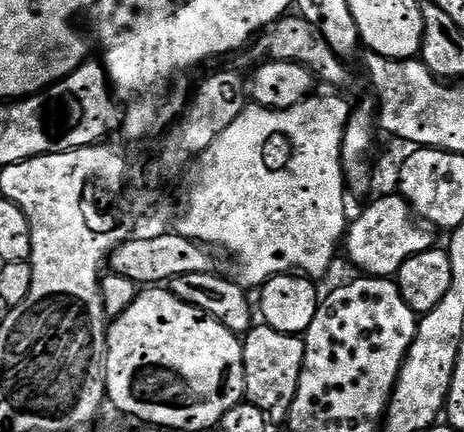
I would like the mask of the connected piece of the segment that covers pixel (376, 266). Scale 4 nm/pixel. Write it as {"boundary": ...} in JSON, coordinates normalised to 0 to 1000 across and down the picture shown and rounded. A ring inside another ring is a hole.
{"boundary":[[[856,444],[815,458],[772,507],[752,516],[741,544],[741,588],[774,616],[782,637],[800,644],[847,646],[858,623],[888,593],[938,576],[933,530],[920,528],[897,502],[875,461]]]}

